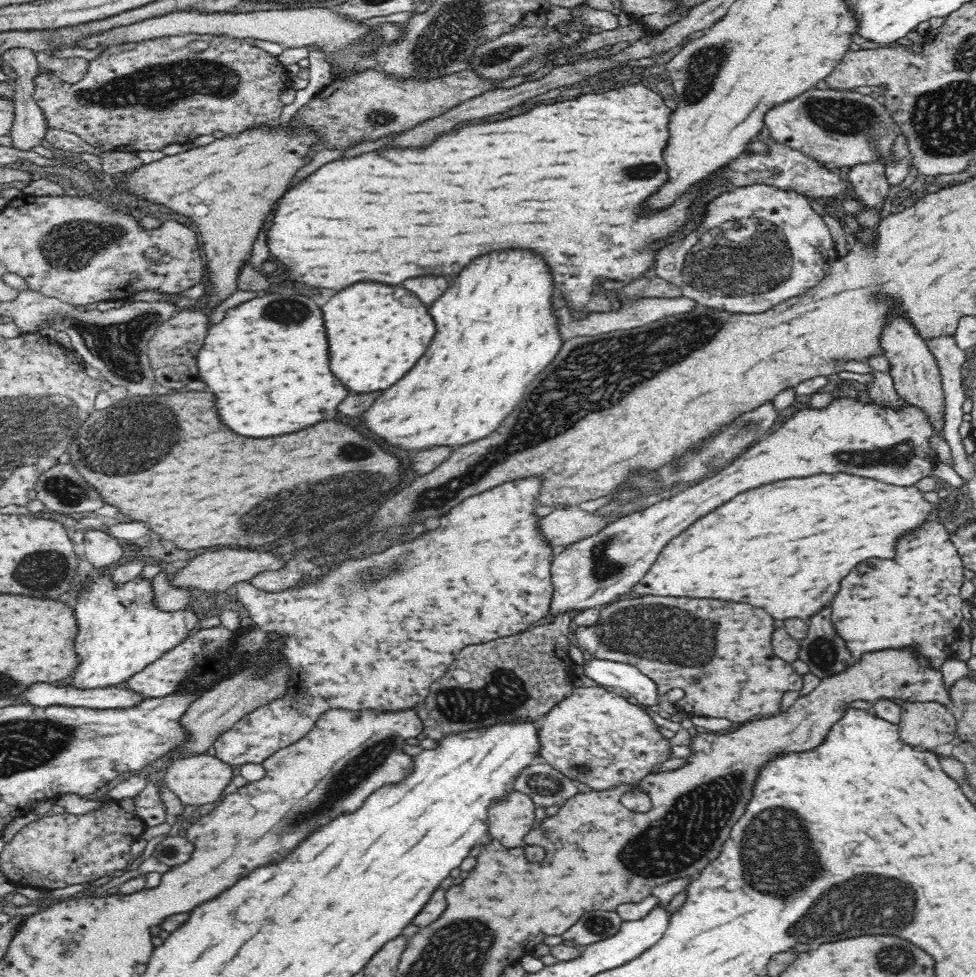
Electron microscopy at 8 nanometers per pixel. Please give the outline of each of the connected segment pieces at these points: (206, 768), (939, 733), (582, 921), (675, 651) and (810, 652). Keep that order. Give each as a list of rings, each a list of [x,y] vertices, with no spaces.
[[[194,755],[186,758],[175,758],[166,769],[164,782],[167,787],[182,801],[184,806],[210,806],[216,802],[222,791],[232,780],[232,766],[222,762],[216,755]]]
[[[938,702],[902,704],[898,725],[904,743],[924,751],[951,743],[957,729],[951,710]]]
[[[591,910],[582,914],[561,937],[573,940],[576,945],[588,946],[614,936],[623,922],[616,911]]]
[[[641,596],[620,599],[606,605],[598,622],[590,626],[576,626],[576,644],[591,654],[591,658],[623,662],[635,666],[648,676],[658,688],[659,697],[674,688],[684,691],[684,698],[675,703],[678,710],[688,716],[727,718],[732,722],[752,721],[754,716],[773,717],[780,713],[782,696],[788,691],[803,688],[803,676],[794,671],[791,663],[782,661],[773,651],[771,643],[774,618],[766,610],[720,602],[708,598],[674,598]]]
[[[831,605],[824,606],[807,621],[807,635],[799,641],[799,659],[808,664],[810,673],[824,680],[857,662],[831,623]]]

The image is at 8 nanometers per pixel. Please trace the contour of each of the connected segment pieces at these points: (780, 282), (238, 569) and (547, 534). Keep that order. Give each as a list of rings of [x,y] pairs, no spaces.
[[[764,184],[742,186],[726,192],[708,204],[708,214],[692,234],[658,252],[654,274],[676,285],[682,295],[695,300],[700,306],[734,314],[760,314],[780,302],[800,296],[824,280],[840,259],[829,229],[812,210],[808,200],[796,191],[784,192]]]
[[[214,550],[188,560],[189,563],[170,577],[172,585],[186,587],[190,590],[203,590],[211,593],[219,593],[234,587],[236,583],[249,581],[253,576],[266,570],[280,570],[284,566],[284,560],[270,552],[256,552],[256,550]]]
[[[568,506],[567,509],[557,509],[538,520],[538,529],[542,537],[554,546],[568,546],[580,539],[594,536],[600,532],[610,520],[616,520],[616,515],[606,519],[587,512],[579,506]]]

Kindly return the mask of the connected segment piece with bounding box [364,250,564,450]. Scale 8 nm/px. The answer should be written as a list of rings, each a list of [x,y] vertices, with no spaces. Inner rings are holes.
[[[532,250],[492,252],[474,258],[472,264],[454,278],[452,286],[430,306],[438,332],[424,358],[372,404],[364,414],[366,428],[402,450],[430,446],[454,448],[492,434],[522,400],[522,392],[534,376],[554,360],[563,345],[559,320],[552,309],[552,294],[552,274],[544,258]]]

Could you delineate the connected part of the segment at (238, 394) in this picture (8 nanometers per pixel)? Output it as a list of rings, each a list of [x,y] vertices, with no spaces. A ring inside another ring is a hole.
[[[274,294],[268,296],[268,300],[254,298],[230,308],[225,316],[222,322],[208,330],[208,336],[197,354],[197,367],[202,382],[206,382],[210,392],[214,392],[220,418],[228,428],[242,436],[268,438],[298,432],[306,426],[314,426],[316,422],[336,416],[336,408],[342,398],[348,396],[348,390],[330,372],[322,312],[310,298],[302,294]],[[264,306],[272,306],[272,316],[264,318]]]

